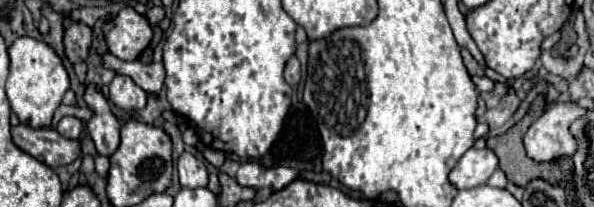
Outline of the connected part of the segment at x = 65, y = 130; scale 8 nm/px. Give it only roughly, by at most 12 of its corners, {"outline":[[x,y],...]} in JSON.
{"outline":[[62,117],[56,131],[66,139],[78,139],[82,121]]}

